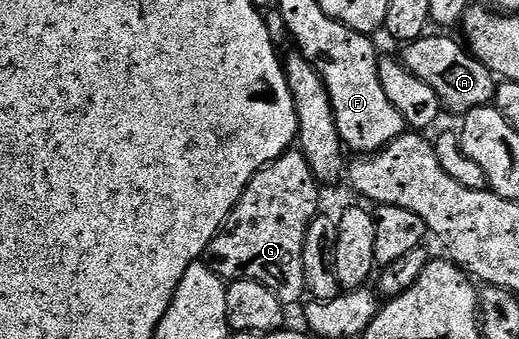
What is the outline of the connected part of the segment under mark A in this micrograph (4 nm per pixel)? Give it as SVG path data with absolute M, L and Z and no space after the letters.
M425 35L416 41L409 41L403 46L402 60L406 68L422 83L434 87L441 106L457 115L463 115L481 109L484 105L492 105L495 95L497 78L481 61L473 57L471 52L459 40L452 37L432 37Z

